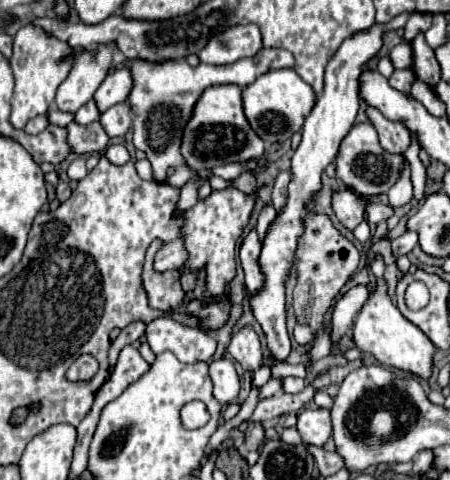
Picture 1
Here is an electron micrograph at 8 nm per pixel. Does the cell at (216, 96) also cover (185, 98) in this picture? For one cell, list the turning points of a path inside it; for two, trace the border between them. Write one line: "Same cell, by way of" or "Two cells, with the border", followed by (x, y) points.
Two cells, with the border (185, 126), (189, 122), (189, 117), (192, 117), (193, 109), (196, 107), (201, 93), (204, 93), (208, 88), (235, 84), (243, 89)

